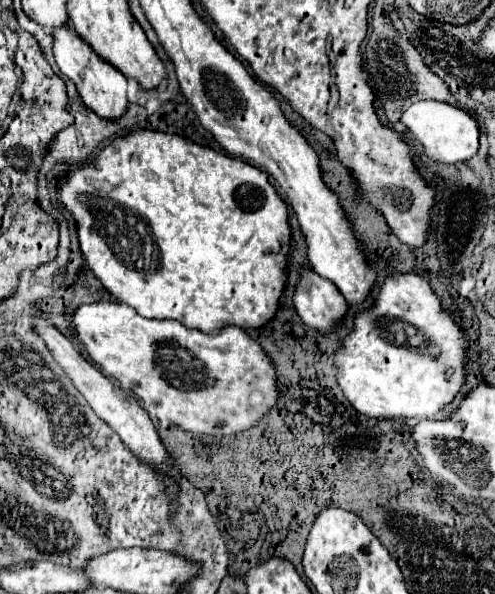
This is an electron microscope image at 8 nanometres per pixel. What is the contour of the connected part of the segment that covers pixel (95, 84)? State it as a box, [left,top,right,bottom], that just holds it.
[52,23,128,119]

